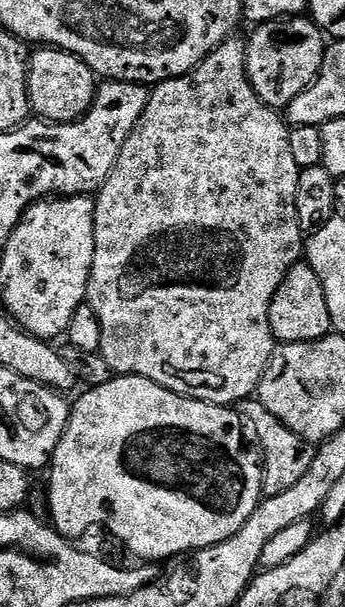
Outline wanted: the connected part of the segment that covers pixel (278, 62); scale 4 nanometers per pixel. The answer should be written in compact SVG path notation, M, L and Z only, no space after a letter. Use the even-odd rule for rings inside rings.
M307 17L274 19L272 23L258 24L252 31L251 40L248 38L245 43L251 87L267 107L286 109L319 75L325 36Z

